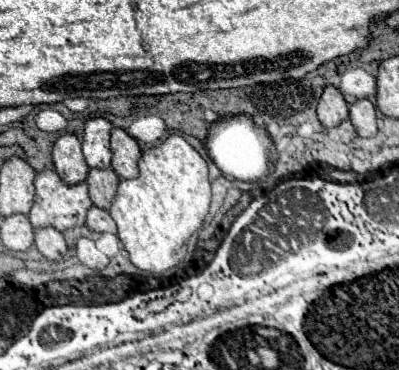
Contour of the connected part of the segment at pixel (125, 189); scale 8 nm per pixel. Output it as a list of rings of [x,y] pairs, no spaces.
[[[178,134],[168,136],[160,146],[142,152],[140,158],[140,176],[134,180],[120,180],[118,194],[112,202],[110,216],[116,222],[118,238],[124,244],[130,260],[136,268],[146,272],[166,272],[168,268],[176,266],[184,256],[186,242],[190,236],[200,230],[208,208],[210,208],[210,182],[208,182],[208,166],[206,160]]]

